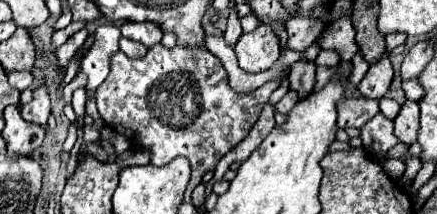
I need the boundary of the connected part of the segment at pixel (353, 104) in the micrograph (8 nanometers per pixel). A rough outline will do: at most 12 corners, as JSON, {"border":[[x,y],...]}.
{"border":[[375,99],[337,103],[337,127],[363,127],[377,113]]}

